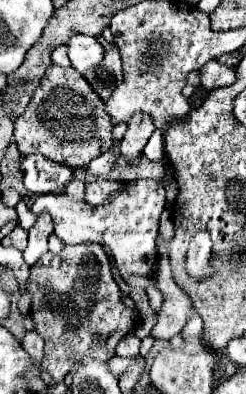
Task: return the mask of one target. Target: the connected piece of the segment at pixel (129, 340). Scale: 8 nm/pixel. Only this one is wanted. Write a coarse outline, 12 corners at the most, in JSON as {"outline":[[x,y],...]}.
{"outline":[[131,332],[117,344],[115,354],[133,358],[141,340]]}

